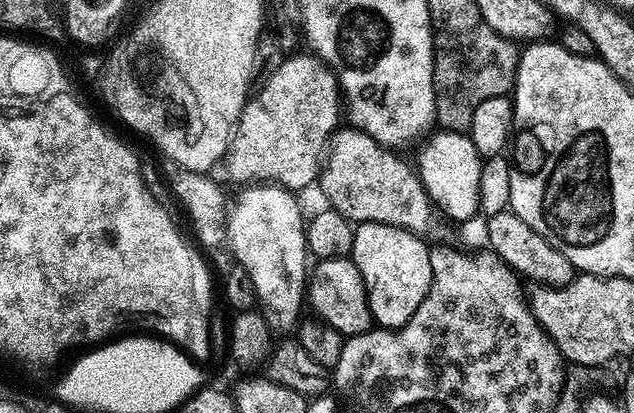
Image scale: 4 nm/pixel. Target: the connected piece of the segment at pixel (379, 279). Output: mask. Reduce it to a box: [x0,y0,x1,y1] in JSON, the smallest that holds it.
[351,222,433,330]

